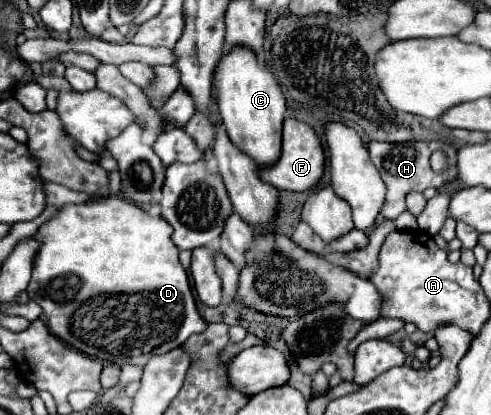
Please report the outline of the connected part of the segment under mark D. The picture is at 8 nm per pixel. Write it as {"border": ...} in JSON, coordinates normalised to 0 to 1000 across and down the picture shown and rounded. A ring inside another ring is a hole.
{"border":[[[193,477],[173,492],[136,492],[120,506],[120,516],[112,525],[92,535],[71,564],[71,573],[79,573],[88,583],[88,593],[84,593],[75,622],[67,627],[67,665],[63,665],[55,708],[88,742],[104,800],[116,814],[124,814],[128,824],[136,824],[141,834],[165,843],[177,858],[189,858],[210,872],[230,872],[238,882],[255,882],[255,877],[295,882],[308,858],[336,853],[352,839],[365,839],[389,805],[413,800],[422,790],[418,771],[409,766],[409,757],[397,737],[397,718],[389,708],[381,655],[373,651],[373,641],[365,631],[365,598],[348,583],[348,559],[352,554],[344,549],[344,540],[336,540],[336,530],[328,520],[303,520],[295,506],[287,506],[283,496],[275,496],[251,477]]]}

